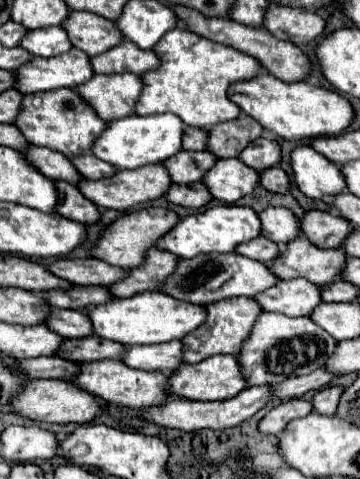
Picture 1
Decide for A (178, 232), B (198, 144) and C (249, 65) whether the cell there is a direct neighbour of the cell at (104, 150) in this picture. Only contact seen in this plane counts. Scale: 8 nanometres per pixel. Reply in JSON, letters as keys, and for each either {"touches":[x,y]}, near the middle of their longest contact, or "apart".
{"A":"apart","B":{"touches":[181,137]},"C":{"touches":[161,113]}}

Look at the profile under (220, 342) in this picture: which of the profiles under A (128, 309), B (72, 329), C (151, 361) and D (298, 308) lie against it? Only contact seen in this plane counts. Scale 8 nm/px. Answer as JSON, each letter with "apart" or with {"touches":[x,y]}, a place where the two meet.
{"A":{"touches":[198,325]},"B":"apart","C":{"touches":[181,350]},"D":{"touches":[257,304]}}

